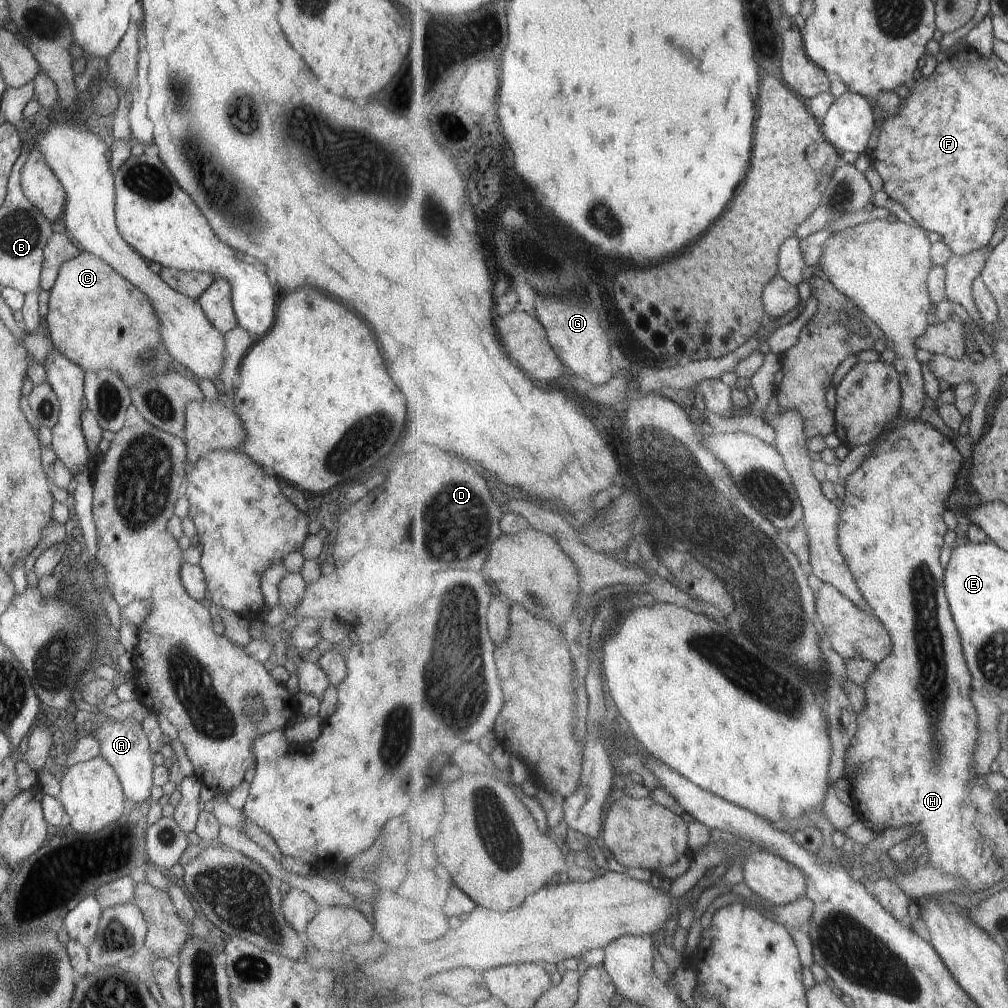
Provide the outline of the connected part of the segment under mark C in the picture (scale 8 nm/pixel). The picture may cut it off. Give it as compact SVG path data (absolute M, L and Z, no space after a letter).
M82 251L66 260L59 267L53 286L48 292L44 320L50 341L67 360L78 364L84 371L112 370L129 390L141 383L145 376L148 379L168 370L178 369L175 360L162 343L160 324L150 300L95 255Z

